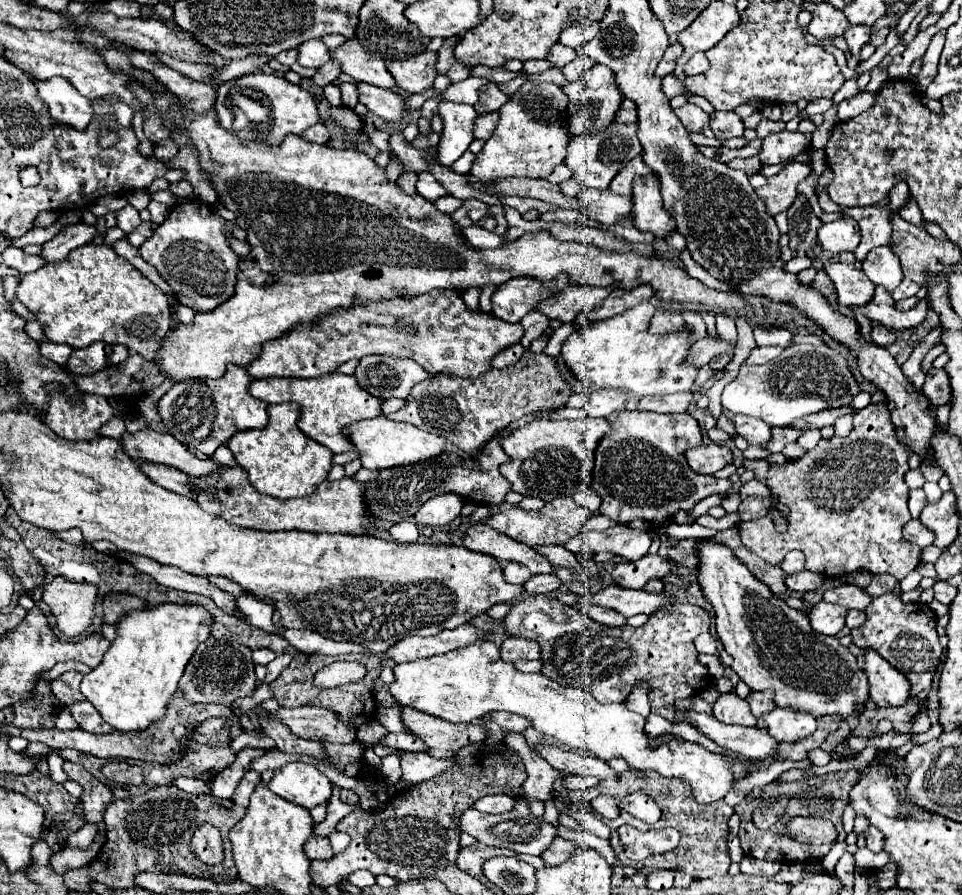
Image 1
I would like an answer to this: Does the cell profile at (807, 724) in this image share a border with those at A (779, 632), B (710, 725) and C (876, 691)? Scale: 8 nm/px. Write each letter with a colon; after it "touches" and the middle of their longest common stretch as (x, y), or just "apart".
A: touches (798, 709)
B: touches (771, 734)
C: apart

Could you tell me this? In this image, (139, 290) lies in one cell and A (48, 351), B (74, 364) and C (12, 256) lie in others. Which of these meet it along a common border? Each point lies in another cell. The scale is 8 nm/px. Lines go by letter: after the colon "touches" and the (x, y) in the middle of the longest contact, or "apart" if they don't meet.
A: touches (60, 343)
B: touches (91, 343)
C: touches (34, 270)

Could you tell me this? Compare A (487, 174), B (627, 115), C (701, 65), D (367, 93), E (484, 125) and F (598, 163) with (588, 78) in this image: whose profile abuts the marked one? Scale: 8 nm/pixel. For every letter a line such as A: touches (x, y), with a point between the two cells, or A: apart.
A: touches (567, 112)
B: touches (617, 110)
C: apart
D: apart
E: apart
F: touches (591, 133)

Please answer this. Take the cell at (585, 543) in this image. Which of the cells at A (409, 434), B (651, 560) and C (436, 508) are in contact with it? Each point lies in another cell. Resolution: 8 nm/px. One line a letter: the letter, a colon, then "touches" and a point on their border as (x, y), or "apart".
A: apart
B: touches (634, 560)
C: apart

